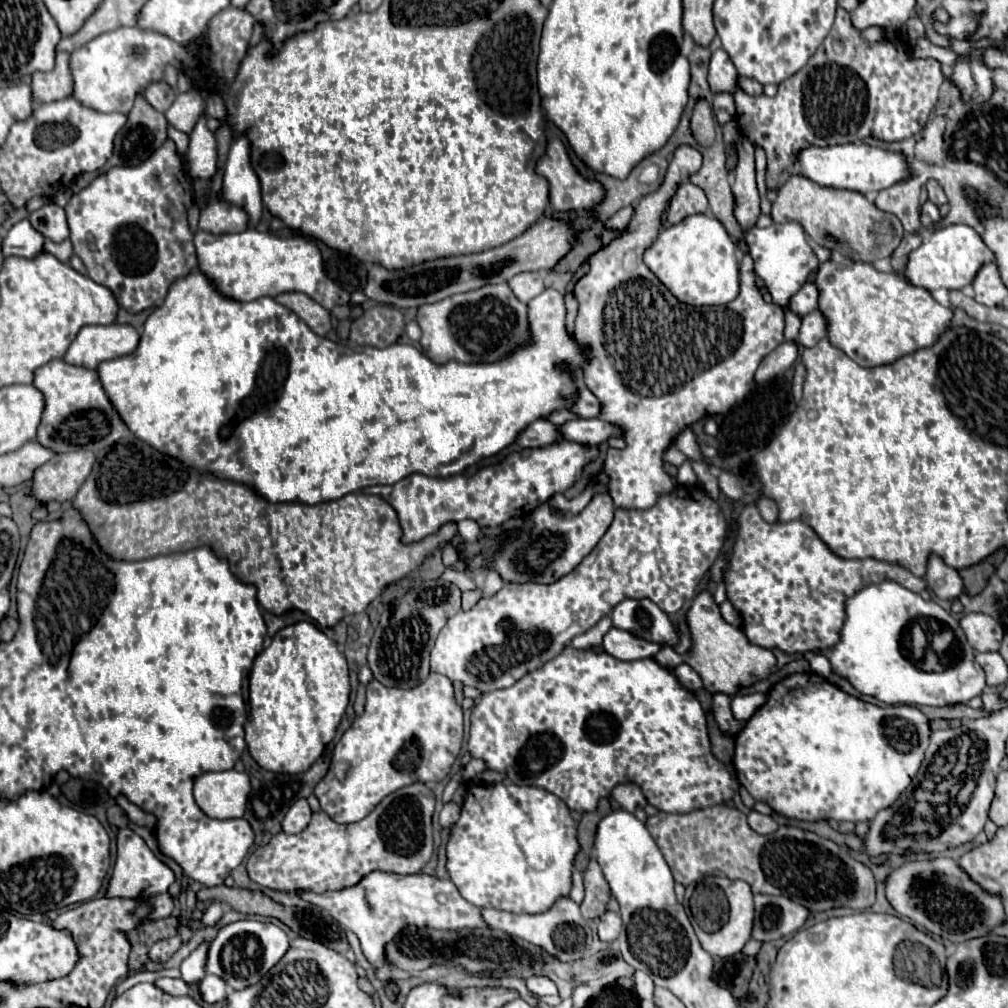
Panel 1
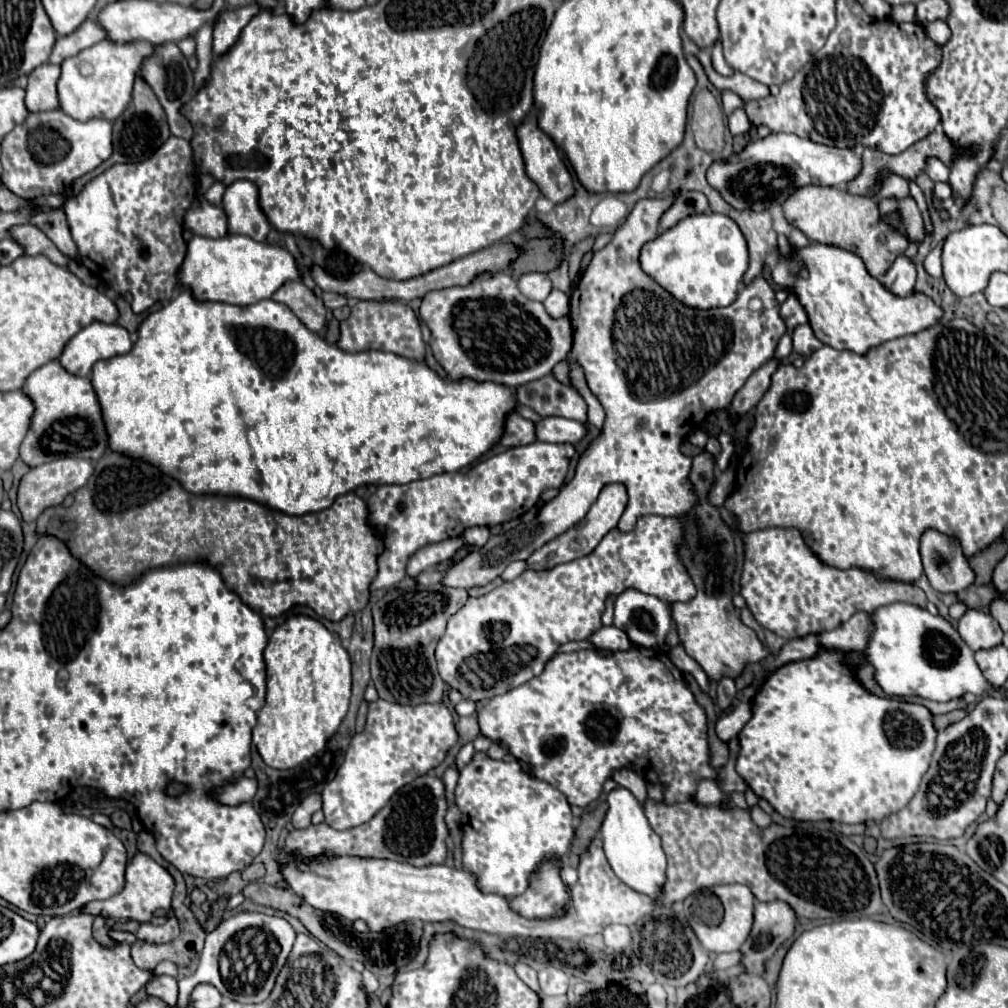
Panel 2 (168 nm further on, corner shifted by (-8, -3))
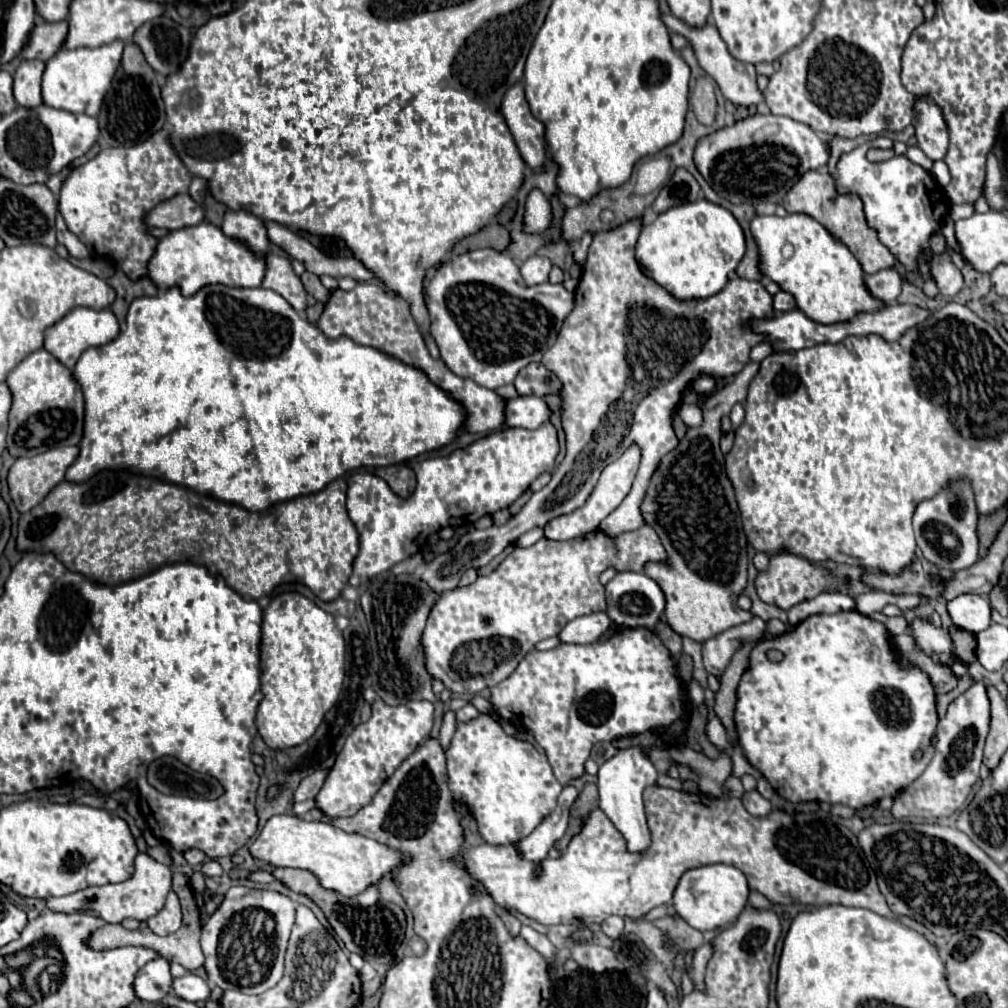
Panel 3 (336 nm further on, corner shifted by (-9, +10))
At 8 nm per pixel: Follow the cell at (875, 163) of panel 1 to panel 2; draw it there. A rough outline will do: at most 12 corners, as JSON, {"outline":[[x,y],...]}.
{"outline":[[791,133],[715,161],[733,209],[783,205],[805,185],[845,187],[861,157]]}

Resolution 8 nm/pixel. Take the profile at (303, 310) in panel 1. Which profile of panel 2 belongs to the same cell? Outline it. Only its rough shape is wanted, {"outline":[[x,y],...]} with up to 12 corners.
{"outline":[[301,281],[271,299],[287,305],[309,331],[325,327],[325,305]]}

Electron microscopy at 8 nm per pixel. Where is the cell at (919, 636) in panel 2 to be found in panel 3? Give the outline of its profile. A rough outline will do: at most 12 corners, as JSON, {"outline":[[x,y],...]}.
{"outline":[[918,616],[908,632],[936,664],[954,660],[954,642],[946,628]]}

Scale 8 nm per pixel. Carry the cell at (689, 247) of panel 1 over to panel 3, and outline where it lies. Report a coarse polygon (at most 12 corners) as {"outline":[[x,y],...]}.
{"outline":[[706,200],[642,228],[636,260],[678,300],[718,294],[744,258]]}

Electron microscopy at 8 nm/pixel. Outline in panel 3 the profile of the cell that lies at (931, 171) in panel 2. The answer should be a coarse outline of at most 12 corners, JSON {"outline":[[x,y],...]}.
{"outline":[[932,100],[916,102],[918,146],[930,160],[944,160],[948,128]]}

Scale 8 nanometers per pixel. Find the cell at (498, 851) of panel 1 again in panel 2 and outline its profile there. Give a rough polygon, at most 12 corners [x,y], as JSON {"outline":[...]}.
{"outline":[[475,751],[459,771],[463,863],[485,893],[521,895],[569,853],[565,795]]}

